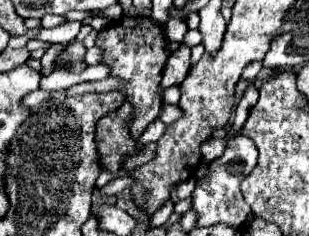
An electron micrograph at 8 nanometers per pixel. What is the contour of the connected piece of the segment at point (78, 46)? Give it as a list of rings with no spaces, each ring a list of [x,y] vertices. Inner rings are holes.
[[[73,40],[73,42],[69,42],[67,44],[67,48],[65,48],[65,52],[61,52],[59,56],[57,56],[57,64],[59,66],[63,66],[65,70],[69,70],[69,72],[83,72],[85,68],[87,68],[87,64],[85,64],[85,54],[87,54],[87,48],[83,46],[83,42],[81,40]]]

